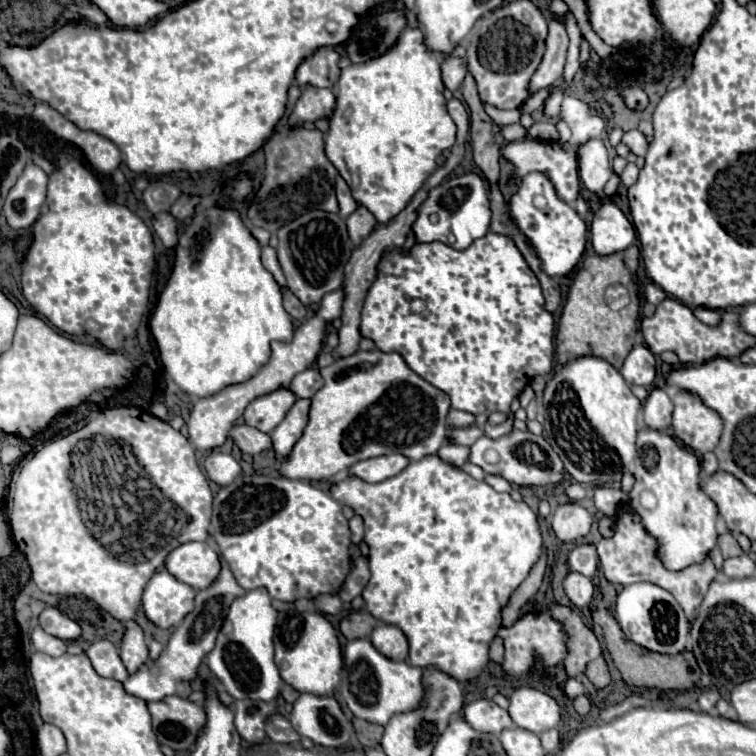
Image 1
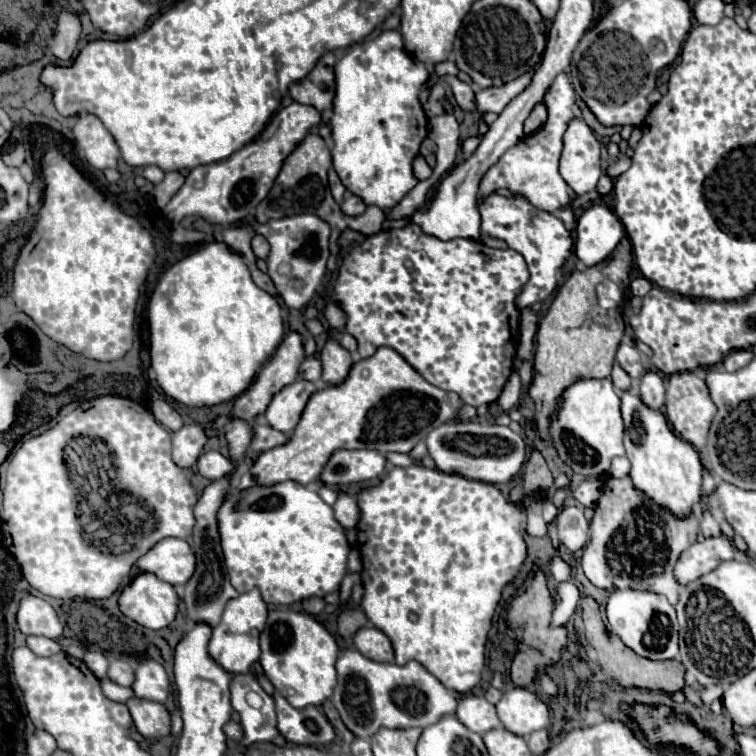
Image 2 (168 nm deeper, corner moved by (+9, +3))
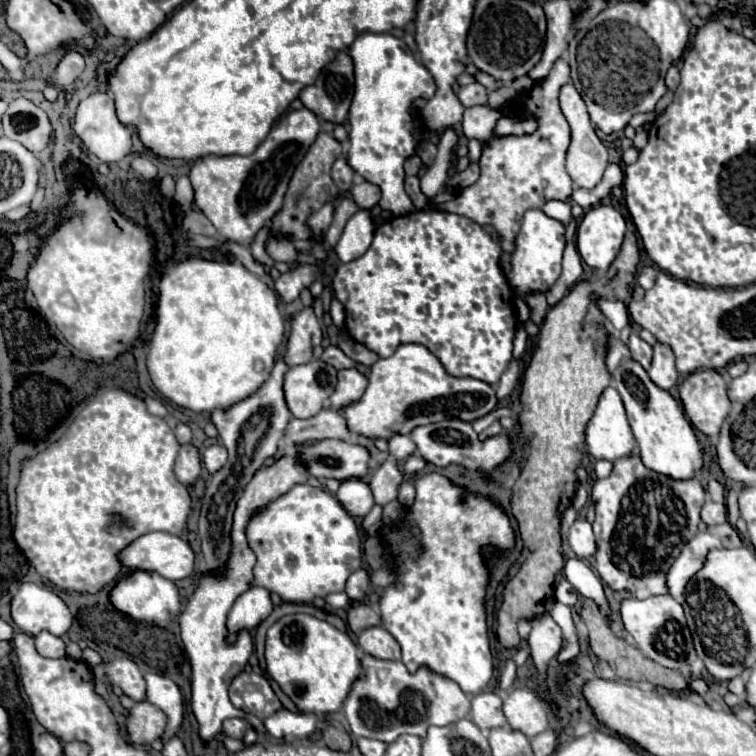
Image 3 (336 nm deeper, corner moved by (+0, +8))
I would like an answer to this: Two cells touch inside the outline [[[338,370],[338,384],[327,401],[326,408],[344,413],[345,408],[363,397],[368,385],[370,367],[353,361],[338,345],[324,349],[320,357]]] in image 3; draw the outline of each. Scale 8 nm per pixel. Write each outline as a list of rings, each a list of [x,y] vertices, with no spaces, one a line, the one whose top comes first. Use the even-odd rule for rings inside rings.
[[[330,345],[328,348],[325,348],[320,359],[324,362],[328,362],[329,365],[335,367],[336,370],[357,369],[361,374],[364,374],[365,377],[369,377],[370,367],[353,361],[338,345]]]
[[[357,369],[338,370],[338,384],[327,401],[326,408],[344,413],[345,408],[363,397],[368,377]]]

